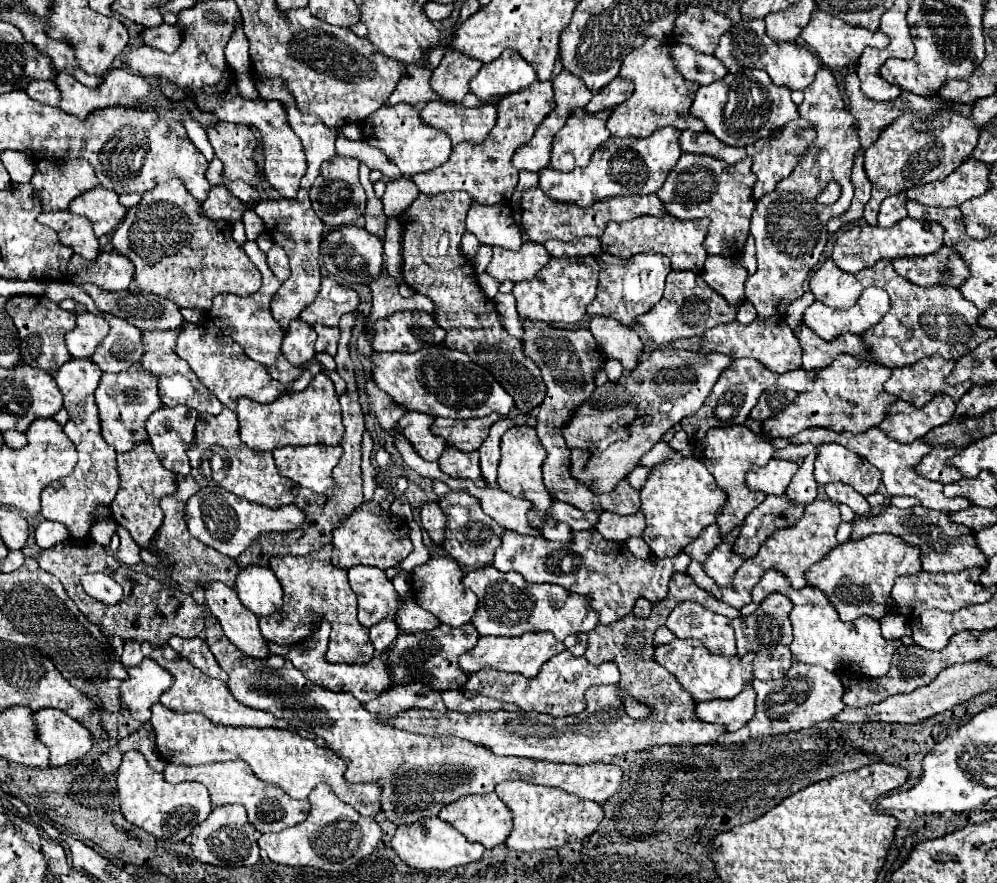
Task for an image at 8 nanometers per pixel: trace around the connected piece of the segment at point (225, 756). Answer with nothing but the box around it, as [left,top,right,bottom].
[150,704,380,816]

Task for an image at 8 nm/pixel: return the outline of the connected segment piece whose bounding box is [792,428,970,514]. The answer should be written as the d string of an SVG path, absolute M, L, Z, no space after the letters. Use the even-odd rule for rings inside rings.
M810 428L810 430L798 432L796 436L792 436L792 442L796 442L796 444L810 442L814 446L822 446L822 444L830 444L830 442L842 444L844 448L848 448L854 454L858 454L860 458L868 460L872 466L876 466L882 472L882 482L884 482L886 492L890 496L916 496L916 498L920 498L922 506L932 508L932 510L942 510L942 512L948 512L948 514L964 510L964 508L970 506L968 500L946 498L944 492L942 492L940 482L932 482L932 480L926 480L922 476L916 476L914 466L922 460L922 456L926 456L930 452L928 444L924 444L922 440L916 440L916 444L900 444L900 442L884 436L884 432L880 428L870 428L868 432L862 432L862 434L850 434L850 432L836 434L836 432L828 432L826 428Z

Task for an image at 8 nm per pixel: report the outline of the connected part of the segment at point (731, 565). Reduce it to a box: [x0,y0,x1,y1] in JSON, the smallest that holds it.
[704,542,744,584]

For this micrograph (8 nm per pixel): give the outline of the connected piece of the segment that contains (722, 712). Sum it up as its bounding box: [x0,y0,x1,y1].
[696,686,756,732]

